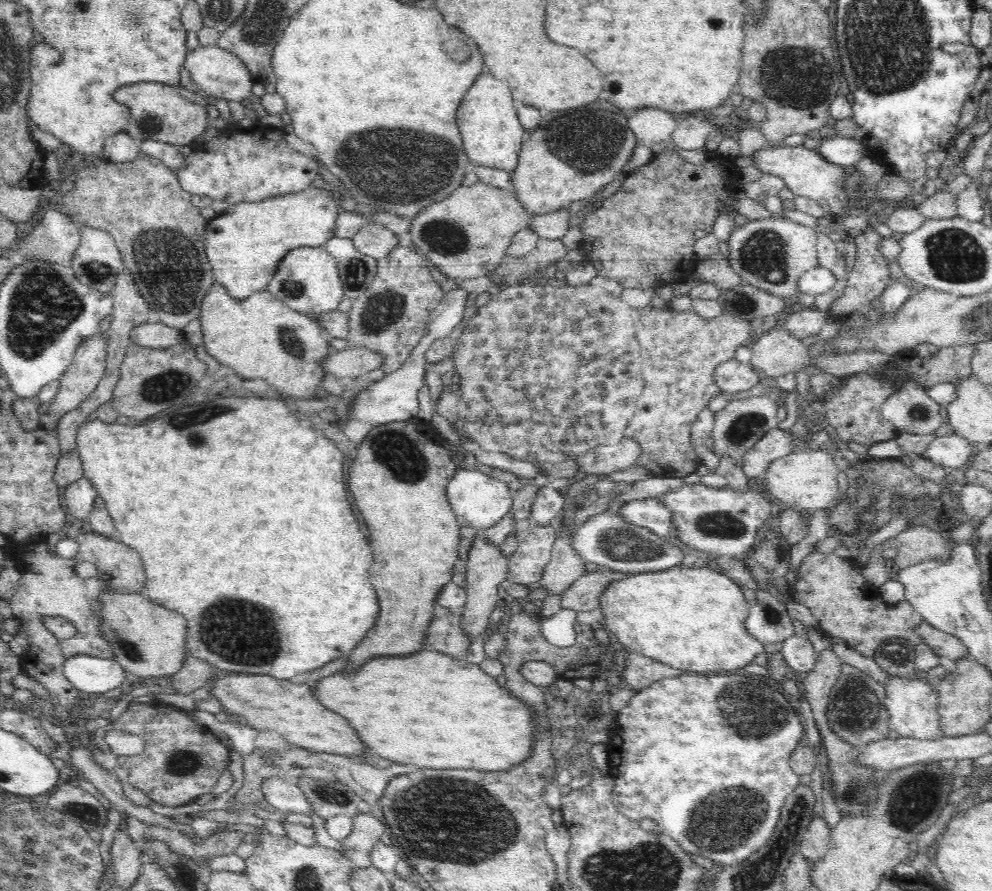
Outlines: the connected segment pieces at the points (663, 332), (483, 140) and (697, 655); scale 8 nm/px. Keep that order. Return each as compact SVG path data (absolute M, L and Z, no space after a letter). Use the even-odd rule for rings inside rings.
M644 307L633 308L630 314L638 316L638 320L634 320L634 326L636 326L636 338L640 342L640 356L646 366L642 368L642 376L646 384L644 384L640 400L636 402L638 412L630 420L624 436L633 438L640 444L642 454L636 464L644 467L644 470L653 474L654 477L694 479L694 474L702 462L691 447L692 426L701 410L706 409L711 400L722 394L713 379L715 368L732 359L738 346L744 346L750 342L754 327L749 324L749 321L725 313L719 317L702 318L694 311L676 312L670 308L661 310ZM680 342L686 342L688 350L694 350L694 352L674 350L680 346Z
M490 74L480 76L480 80L468 90L458 108L456 118L464 140L463 147L471 165L478 164L507 171L516 168L527 132L519 123L514 102L508 84L496 80Z
M674 566L672 570L664 570L664 572L656 572L656 574L634 574L628 578L611 582L600 595L598 602L604 618L602 620L603 627L606 632L616 635L616 640L621 642L625 648L632 653L640 653L648 658L653 658L673 666L677 670L688 673L712 674L712 673L729 673L728 670L736 670L743 672L743 667L752 663L757 654L764 653L768 647L759 640L756 640L744 626L744 619L749 615L749 606L744 599L744 594L740 590L738 582L728 577L717 568L686 568L686 566Z

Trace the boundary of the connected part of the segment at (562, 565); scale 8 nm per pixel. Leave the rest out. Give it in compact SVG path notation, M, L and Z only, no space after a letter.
M560 515L555 523L558 533L555 536L551 559L539 581L550 596L563 595L570 588L570 584L574 584L580 576L587 573L584 558L576 554L570 543L574 531L569 528L568 522Z

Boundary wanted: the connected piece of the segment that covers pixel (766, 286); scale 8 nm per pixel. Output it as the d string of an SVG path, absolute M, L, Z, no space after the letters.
M770 217L767 219L748 221L744 225L735 228L727 240L730 254L727 256L730 266L741 278L742 284L751 284L770 294L792 298L800 294L798 290L799 278L811 268L817 266L817 230L801 223L791 221L784 217Z

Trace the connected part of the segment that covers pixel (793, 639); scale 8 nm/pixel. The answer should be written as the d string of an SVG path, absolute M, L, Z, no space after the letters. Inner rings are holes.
M792 635L778 647L783 654L786 664L795 672L808 673L814 668L817 654L808 639L800 635Z

